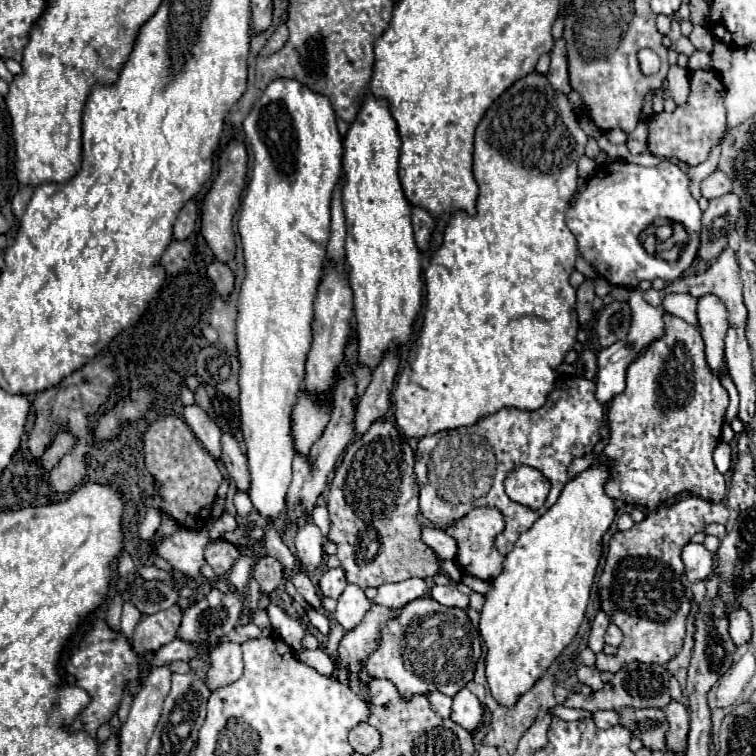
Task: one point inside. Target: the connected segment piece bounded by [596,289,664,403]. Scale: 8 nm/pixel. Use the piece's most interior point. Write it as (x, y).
(647, 325)

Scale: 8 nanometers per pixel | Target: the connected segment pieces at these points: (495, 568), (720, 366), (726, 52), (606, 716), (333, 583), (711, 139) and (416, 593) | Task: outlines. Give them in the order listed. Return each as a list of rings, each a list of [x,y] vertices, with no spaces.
[[[478,507],[472,513],[468,513],[466,517],[462,517],[456,525],[444,529],[458,543],[458,555],[456,555],[458,569],[462,573],[470,573],[470,575],[480,577],[484,581],[494,581],[500,575],[502,563],[504,563],[504,557],[494,547],[494,537],[502,529],[504,529],[502,513],[498,509],[490,509],[490,507]]]
[[[702,295],[698,299],[698,319],[700,319],[700,333],[706,343],[708,365],[716,375],[720,375],[720,371],[726,369],[724,337],[728,329],[728,311],[720,301],[720,297]]]
[[[718,39],[714,41],[714,53],[712,53],[712,61],[714,61],[714,69],[724,73],[728,71],[728,67],[732,65],[732,49],[726,47],[724,43],[720,43]]]
[[[596,711],[592,715],[592,719],[600,729],[608,729],[608,727],[614,727],[620,723],[620,717],[616,711]]]
[[[328,569],[320,583],[318,583],[318,589],[320,589],[320,595],[322,597],[332,597],[332,599],[338,599],[346,587],[346,575],[342,569]]]
[[[694,71],[690,75],[690,99],[688,105],[676,107],[676,111],[654,115],[648,123],[648,149],[664,159],[678,159],[686,165],[704,163],[710,149],[718,145],[726,133],[726,109],[724,109],[724,85],[714,71]]]
[[[406,579],[400,583],[384,583],[378,587],[374,601],[384,607],[402,607],[428,593],[428,587],[422,579]]]

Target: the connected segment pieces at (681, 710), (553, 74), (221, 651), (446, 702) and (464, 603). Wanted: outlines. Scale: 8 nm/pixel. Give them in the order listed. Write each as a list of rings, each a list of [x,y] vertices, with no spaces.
[[[672,701],[666,709],[666,719],[668,719],[668,751],[676,753],[676,755],[684,755],[684,747],[686,747],[686,737],[688,737],[688,727],[690,727],[690,719],[688,719],[688,709],[682,703]]]
[[[558,39],[554,43],[554,49],[550,51],[552,63],[548,71],[548,81],[552,83],[554,89],[560,89],[562,93],[570,93],[570,81],[568,81],[568,59],[566,59],[566,43],[564,39]]]
[[[222,643],[212,653],[212,667],[208,669],[206,683],[210,691],[216,691],[228,683],[234,683],[242,675],[242,651],[236,643]]]
[[[440,691],[426,693],[426,697],[428,697],[428,701],[432,703],[434,711],[436,711],[442,719],[448,719],[448,717],[450,717],[450,713],[452,713],[452,699],[450,699],[450,697],[446,697],[446,695],[440,693]]]
[[[450,583],[450,585],[434,585],[432,591],[430,591],[430,597],[436,599],[438,603],[446,605],[446,607],[460,607],[460,609],[468,607],[468,595],[458,591],[458,587],[454,583]]]

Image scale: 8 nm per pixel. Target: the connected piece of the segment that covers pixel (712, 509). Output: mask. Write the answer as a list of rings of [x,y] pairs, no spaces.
[[[688,495],[672,505],[664,505],[648,513],[644,521],[634,523],[630,531],[612,535],[604,571],[598,579],[602,611],[620,627],[624,639],[615,655],[596,655],[598,671],[616,673],[630,661],[666,665],[682,651],[686,635],[686,617],[692,607],[690,581],[684,575],[680,553],[690,537],[704,531],[710,523],[726,523],[728,509],[724,503],[712,503],[696,495]]]

